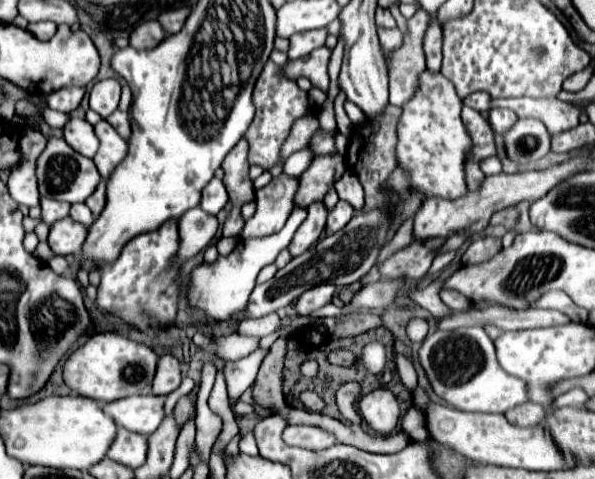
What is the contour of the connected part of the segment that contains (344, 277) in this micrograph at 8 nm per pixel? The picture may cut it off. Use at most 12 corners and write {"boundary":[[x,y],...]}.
{"boundary":[[355,213],[335,235],[257,285],[259,319],[321,283],[351,285],[375,265],[391,217]]}

